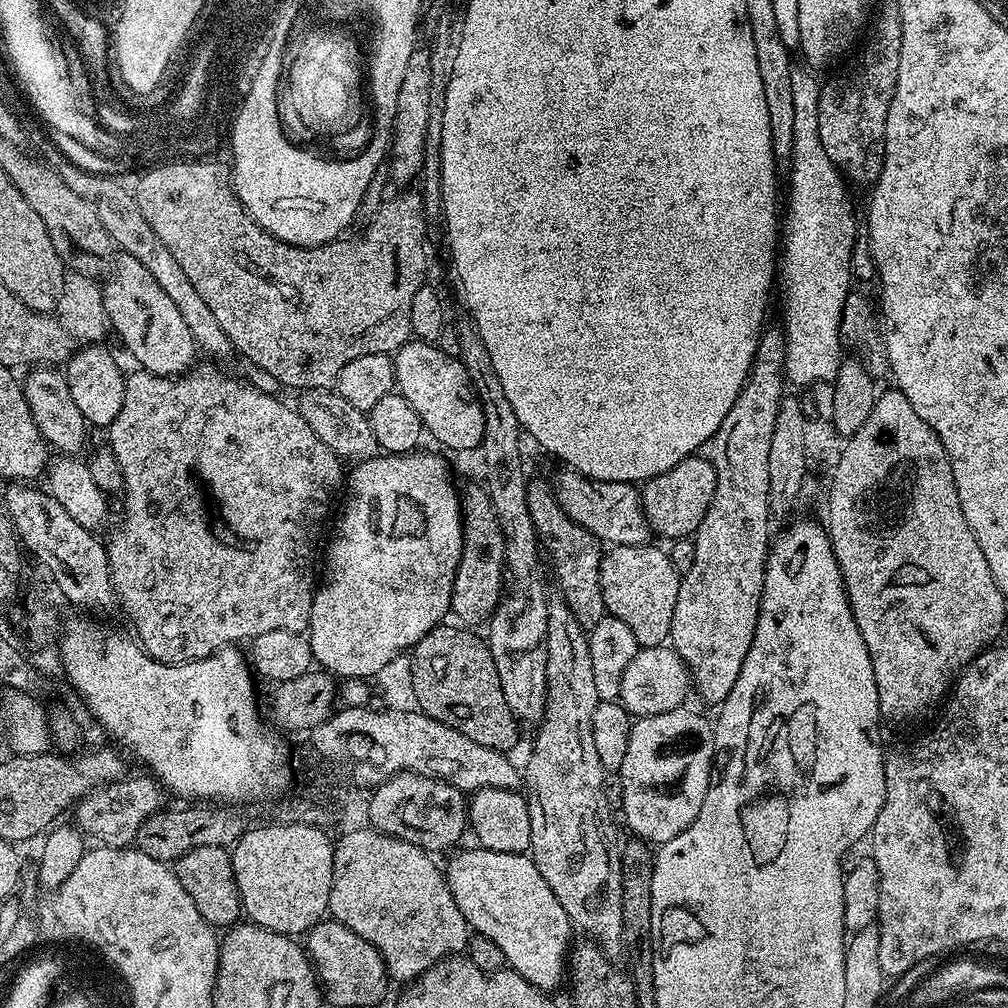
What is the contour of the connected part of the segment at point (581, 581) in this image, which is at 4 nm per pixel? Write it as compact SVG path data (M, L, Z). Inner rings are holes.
M535 478L529 479L526 502L530 510L530 518L536 527L539 543L542 545L546 556L546 551L548 551L548 556L552 559L552 568L556 571L556 584L560 587L557 588L559 595L563 596L564 601L570 606L570 610L574 610L574 614L581 626L586 630L591 630L606 614L604 599L602 598L602 586L600 585L601 541L597 540L594 534L590 534L590 530L586 530L578 522L574 522L573 518L567 516L566 510L562 508L557 500L551 483L548 482L547 484L546 481L535 480Z

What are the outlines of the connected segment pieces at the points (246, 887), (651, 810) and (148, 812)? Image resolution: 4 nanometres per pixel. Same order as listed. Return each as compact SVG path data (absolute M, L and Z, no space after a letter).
M271 822L265 828L256 828L256 826L249 827L248 831L244 833L241 840L236 841L234 847L231 849L230 855L232 857L232 869L234 870L234 878L238 886L238 894L240 895L240 906L243 915L247 917L251 923L269 928L275 932L280 932L284 936L293 938L307 933L309 928L319 924L321 920L325 919L328 912L328 903L330 902L330 886L332 885L332 875L334 874L334 840L333 837L328 837L323 832L323 827L314 824L281 824L279 822Z
M688 706L670 710L666 714L641 716L630 730L630 743L626 750L626 758L620 767L622 778L622 815L632 831L633 837L639 838L649 845L659 846L670 842L670 838L678 838L698 818L698 810L702 810L702 802L706 798L706 790L712 783L714 761L716 758L716 733L711 719L691 712Z
M129 775L127 778L114 780L111 784L80 797L74 805L75 827L79 828L89 841L99 842L110 848L127 848L135 845L142 822L146 822L146 818L150 818L152 814L165 807L166 792L160 781L151 775L143 775Z

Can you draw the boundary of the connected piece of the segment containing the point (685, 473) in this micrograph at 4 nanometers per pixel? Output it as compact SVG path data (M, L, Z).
M704 454L686 457L678 466L670 466L662 474L643 481L640 501L648 519L648 527L653 533L665 536L668 542L695 537L706 510L716 489L716 468L711 459Z

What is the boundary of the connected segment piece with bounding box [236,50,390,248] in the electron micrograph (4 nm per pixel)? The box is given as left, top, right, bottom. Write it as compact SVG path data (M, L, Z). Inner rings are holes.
M268 52L268 60L264 60L264 68L260 68L260 76L256 76L256 88L252 88L252 96L248 96L248 104L240 111L240 124L237 129L237 184L240 189L240 200L244 209L261 224L272 236L282 242L293 244L299 248L313 248L319 244L328 244L337 239L348 228L348 223L361 211L364 195L372 180L377 179L379 170L390 152L390 140L383 131L376 132L374 152L372 156L364 156L362 160L352 160L350 164L331 163L324 172L314 166L318 160L313 156L291 151L284 140L280 140L280 132L276 132L273 99L276 96L276 68L280 68L280 52Z

